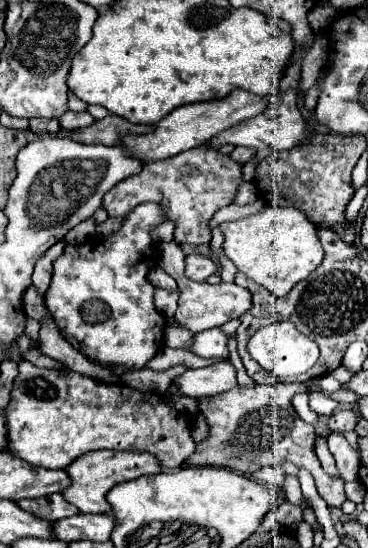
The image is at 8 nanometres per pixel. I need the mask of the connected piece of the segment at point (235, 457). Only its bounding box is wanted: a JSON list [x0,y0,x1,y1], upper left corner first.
[188,383,346,507]

